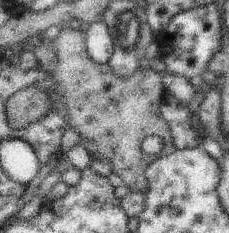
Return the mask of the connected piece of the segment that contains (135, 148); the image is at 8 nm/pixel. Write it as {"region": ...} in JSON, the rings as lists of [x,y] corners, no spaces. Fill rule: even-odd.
{"region":[[[66,26],[59,34],[53,33],[54,47],[59,54],[59,66],[52,68],[53,77],[56,77],[61,84],[59,94],[63,94],[69,102],[72,115],[70,128],[81,132],[82,141],[80,144],[88,149],[92,159],[106,158],[113,164],[113,172],[120,175],[122,183],[133,193],[149,192],[149,178],[147,171],[154,162],[164,156],[177,152],[177,143],[173,136],[171,122],[163,116],[162,108],[169,95],[163,82],[163,73],[156,72],[154,68],[144,65],[129,78],[121,78],[111,64],[99,64],[91,58],[88,49],[88,33],[80,30],[73,30]],[[152,134],[160,136],[164,141],[164,147],[160,153],[148,154],[143,150],[143,142],[147,136]]]}

